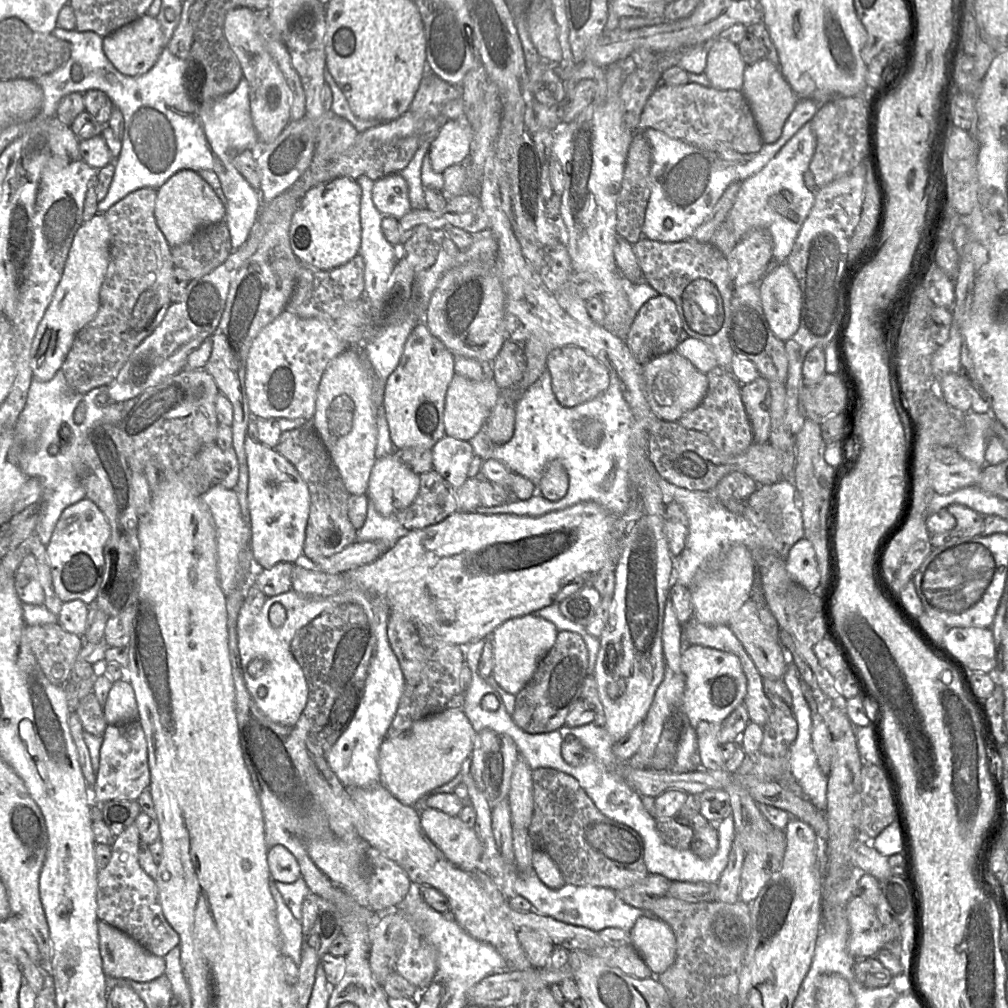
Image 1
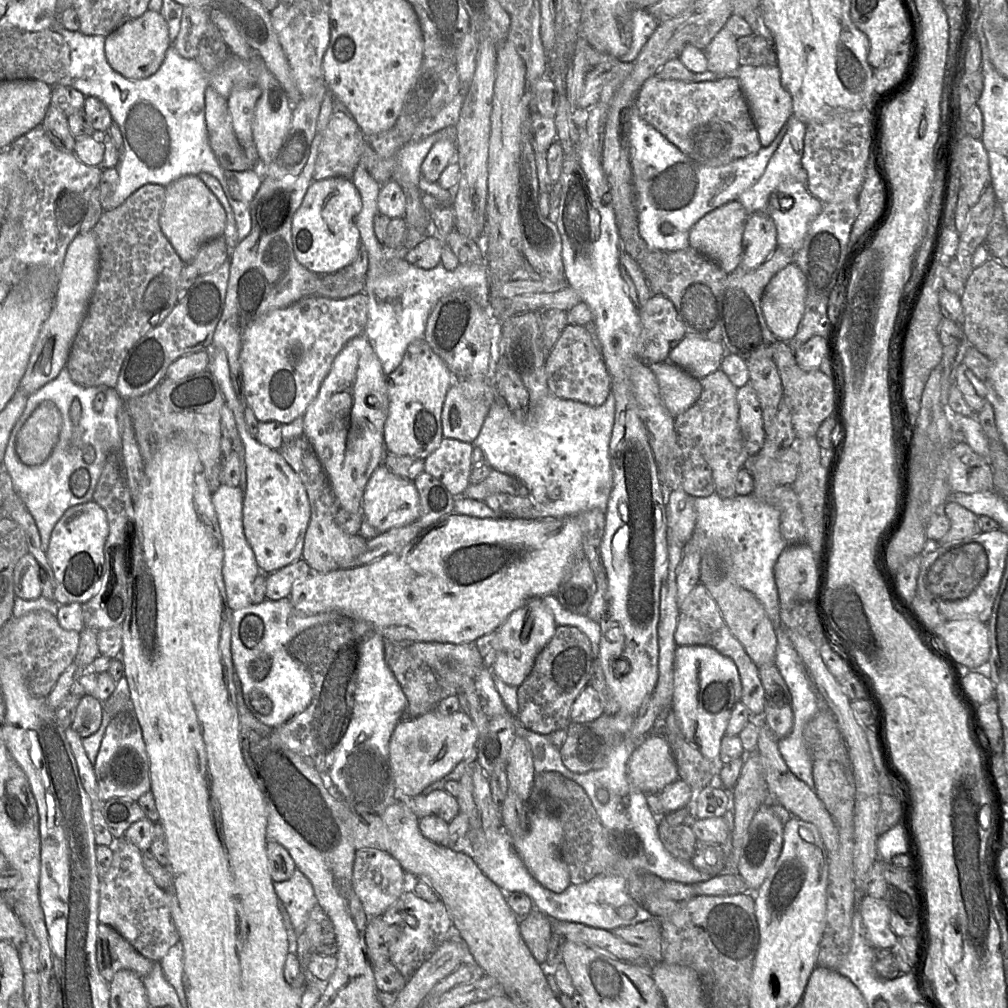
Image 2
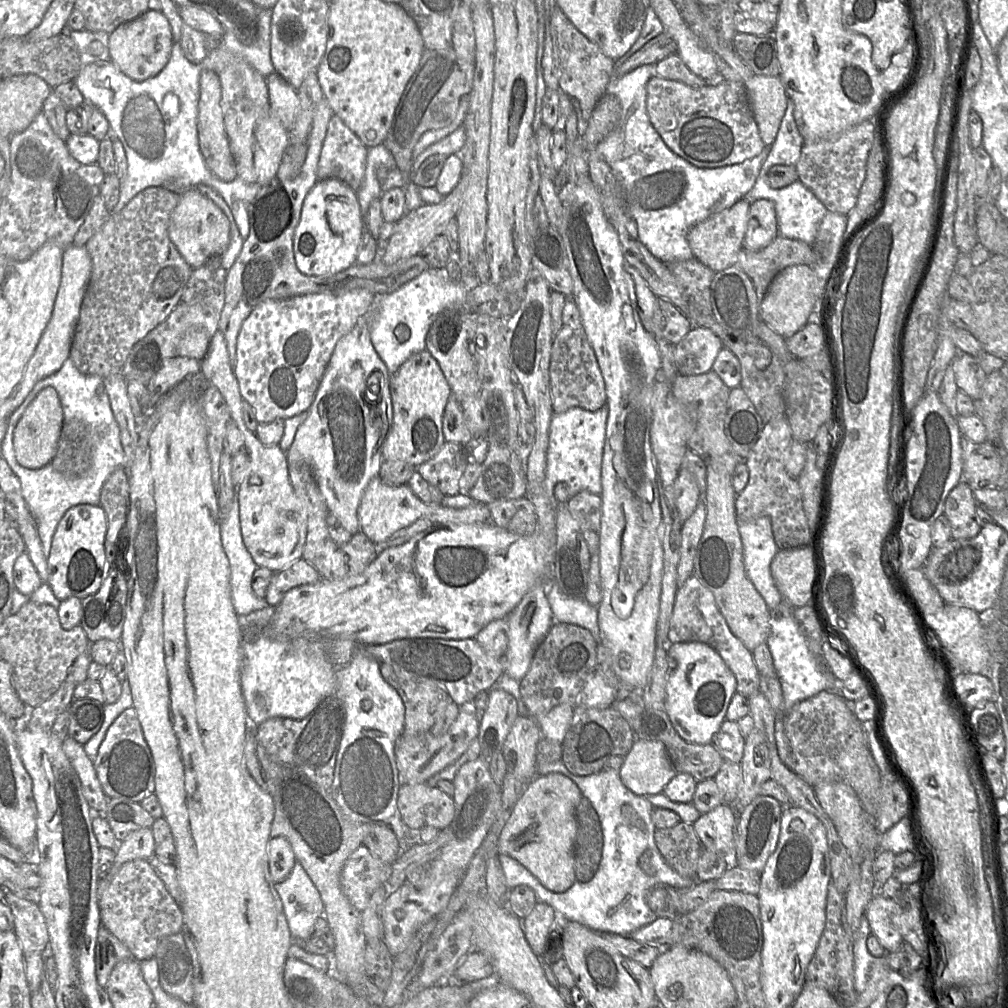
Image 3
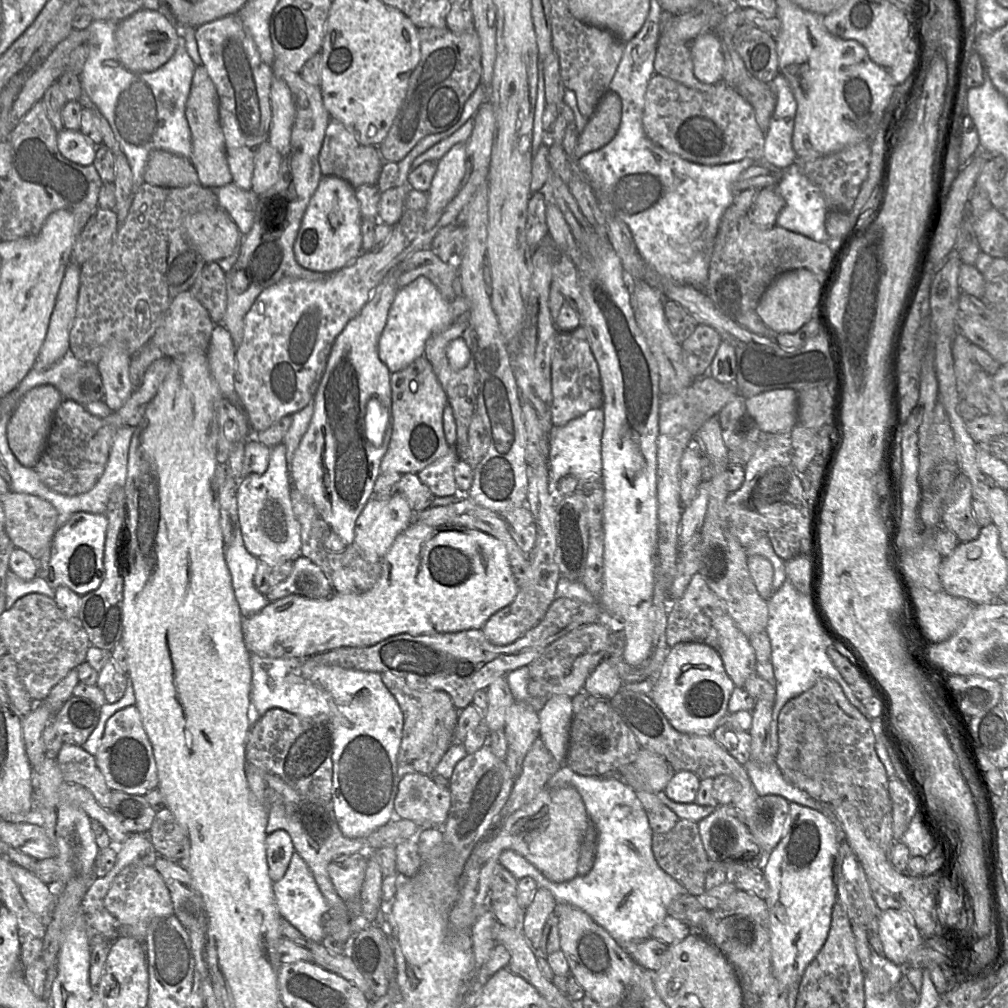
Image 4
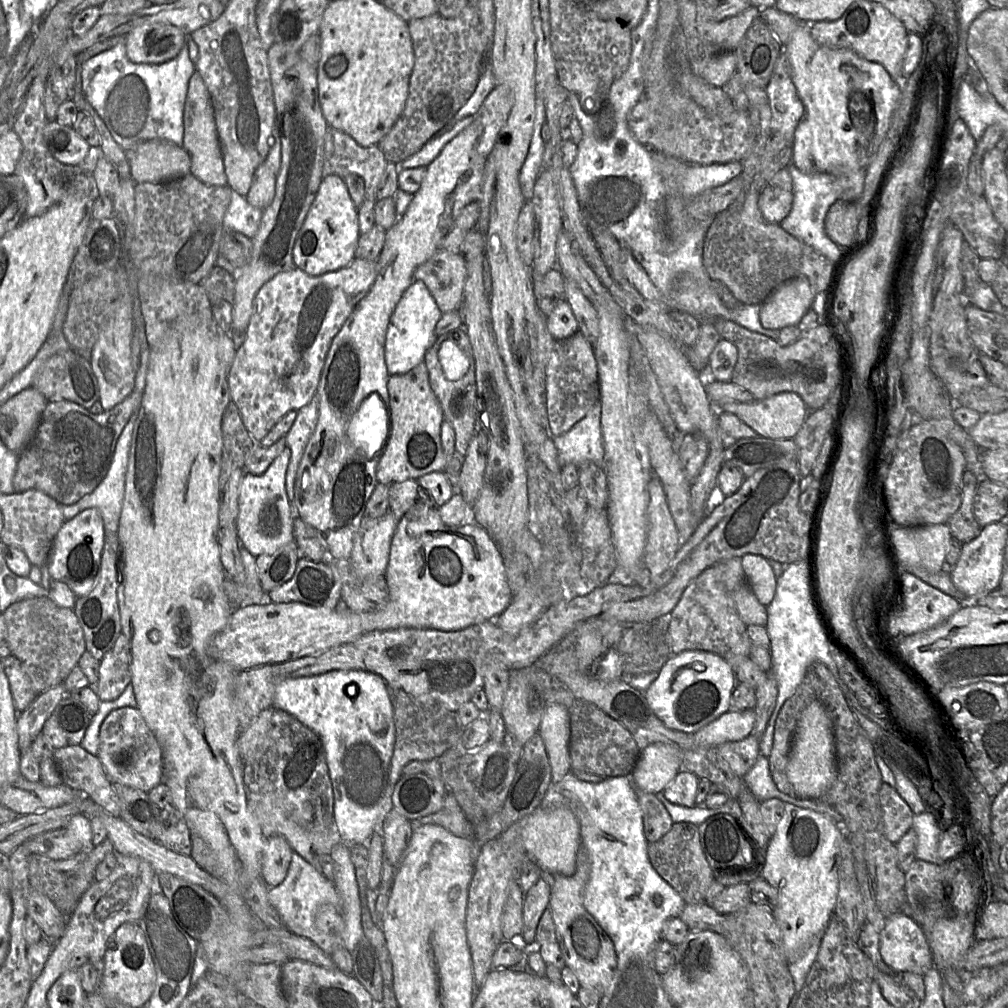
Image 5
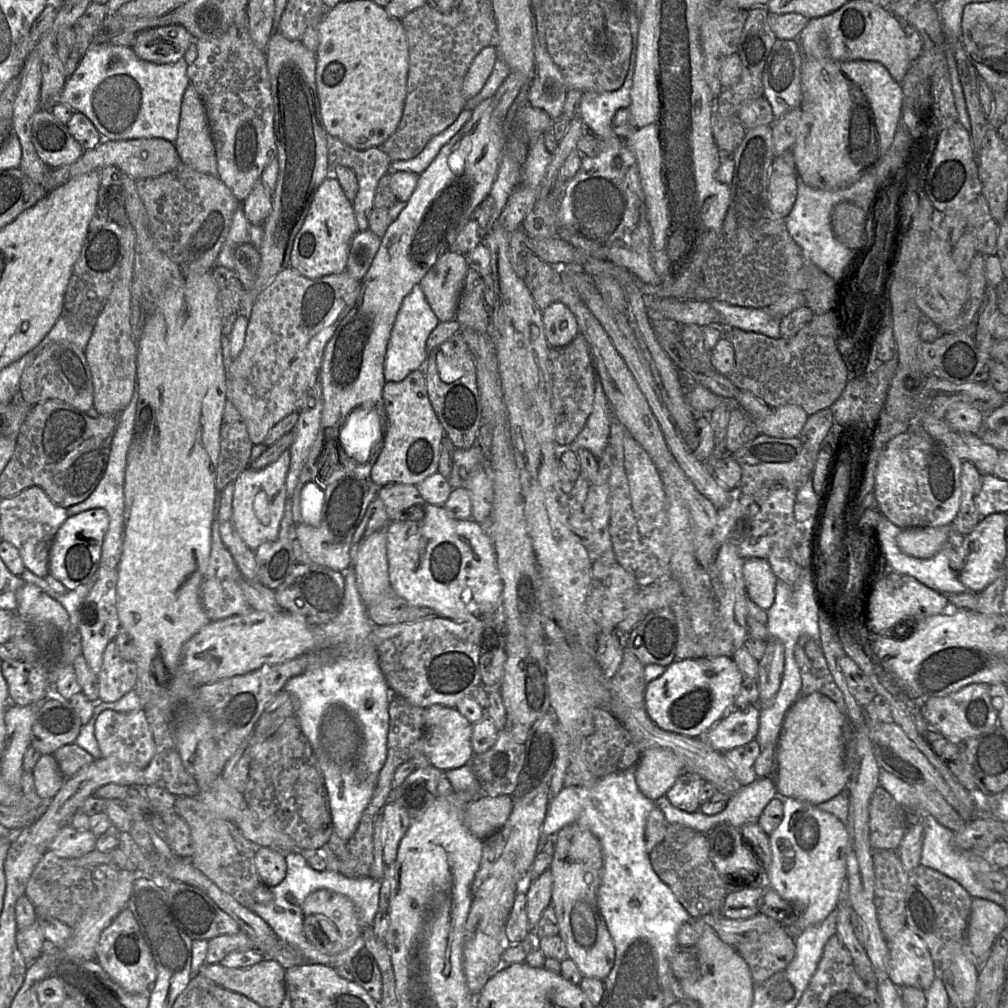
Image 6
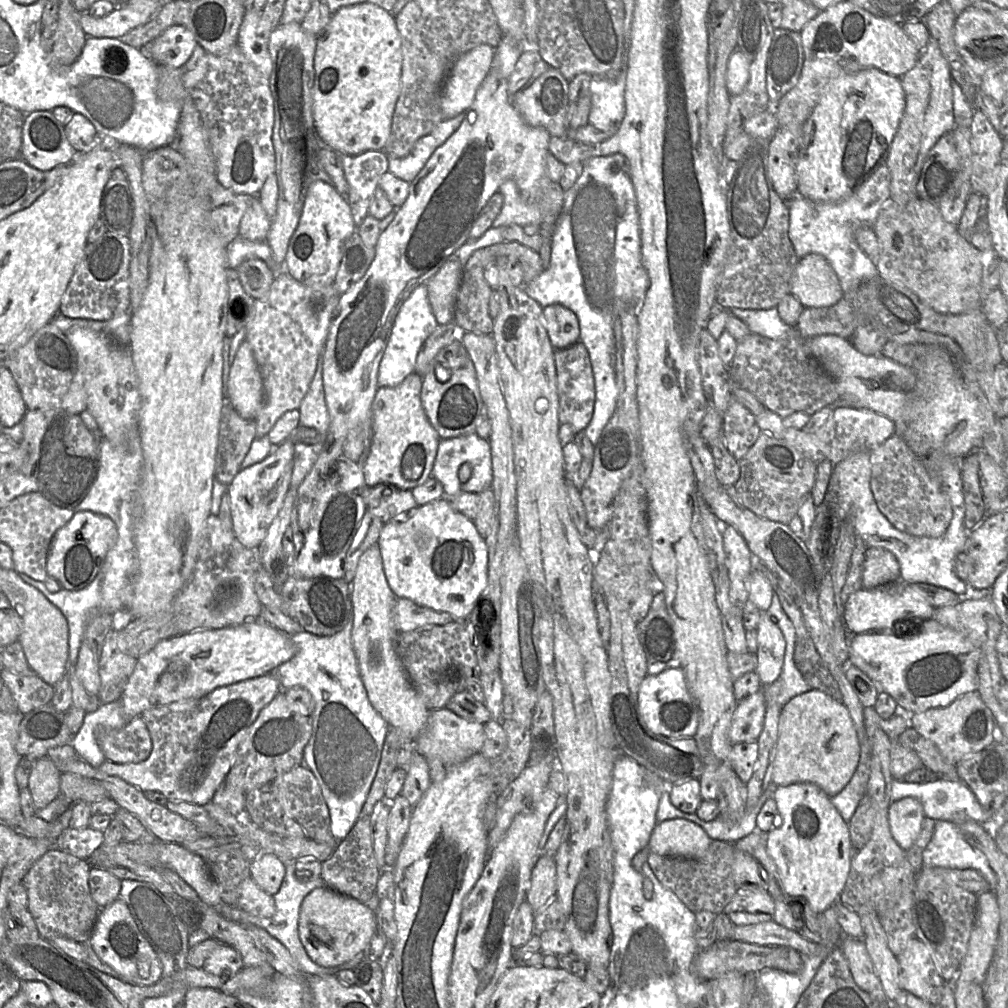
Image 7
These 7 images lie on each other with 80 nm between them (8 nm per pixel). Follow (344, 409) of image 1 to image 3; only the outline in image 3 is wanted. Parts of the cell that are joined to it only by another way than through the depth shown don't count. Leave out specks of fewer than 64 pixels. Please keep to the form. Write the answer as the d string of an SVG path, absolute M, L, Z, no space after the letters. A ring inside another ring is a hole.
M375 302L356 326L337 342L307 417L298 428L294 442L287 452L289 463L305 461L309 465L326 501L329 515L336 517L351 535L361 532L358 508L369 482L373 478L379 477L381 463L384 460L382 456L383 443L393 419L389 385L391 374L376 352L371 340L371 330L376 314Z

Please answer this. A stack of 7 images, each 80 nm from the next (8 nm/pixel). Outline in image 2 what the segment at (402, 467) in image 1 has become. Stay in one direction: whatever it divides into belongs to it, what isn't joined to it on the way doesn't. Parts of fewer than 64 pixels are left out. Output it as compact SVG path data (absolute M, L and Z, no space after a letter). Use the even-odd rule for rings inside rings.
M381 464L366 485L362 498L362 515L379 533L415 522L420 515L420 498L414 482L395 475Z

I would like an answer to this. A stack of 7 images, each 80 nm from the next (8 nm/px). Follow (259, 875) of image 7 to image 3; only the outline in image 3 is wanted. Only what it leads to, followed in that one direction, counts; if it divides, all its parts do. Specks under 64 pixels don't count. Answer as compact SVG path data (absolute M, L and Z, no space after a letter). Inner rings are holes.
M281 836L269 839L268 863L274 883L286 880L296 863L296 857L287 839Z

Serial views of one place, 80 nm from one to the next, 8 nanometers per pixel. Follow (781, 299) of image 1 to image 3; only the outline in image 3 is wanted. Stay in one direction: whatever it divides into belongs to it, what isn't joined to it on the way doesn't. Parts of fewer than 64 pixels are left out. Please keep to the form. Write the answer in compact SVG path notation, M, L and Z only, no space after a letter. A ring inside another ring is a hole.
M792 265L783 269L774 277L761 302L761 321L785 339L794 335L809 323L823 284L811 266Z

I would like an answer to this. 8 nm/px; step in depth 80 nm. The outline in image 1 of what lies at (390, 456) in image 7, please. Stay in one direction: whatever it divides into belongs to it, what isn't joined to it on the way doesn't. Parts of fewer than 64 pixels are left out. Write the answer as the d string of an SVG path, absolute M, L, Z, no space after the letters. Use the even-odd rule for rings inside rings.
M427 324L416 325L408 337L399 365L388 377L384 393L384 413L389 425L391 441L395 449L420 447L432 449L445 435L444 406L448 386L455 374L453 353L435 337Z

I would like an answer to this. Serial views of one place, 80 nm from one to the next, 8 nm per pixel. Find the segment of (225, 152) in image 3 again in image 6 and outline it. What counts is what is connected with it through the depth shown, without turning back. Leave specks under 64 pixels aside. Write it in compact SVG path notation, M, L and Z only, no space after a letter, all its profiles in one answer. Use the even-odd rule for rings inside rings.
M190 82L182 99L178 137L174 144L182 163L198 172L218 177L205 105Z

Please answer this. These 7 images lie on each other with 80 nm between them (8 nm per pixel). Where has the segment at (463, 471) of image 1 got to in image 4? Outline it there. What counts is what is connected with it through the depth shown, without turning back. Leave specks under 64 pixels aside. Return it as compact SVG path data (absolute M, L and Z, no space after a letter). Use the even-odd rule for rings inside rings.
M453 446L443 457L422 469L418 476L435 497L455 496L459 493L454 471L459 458Z

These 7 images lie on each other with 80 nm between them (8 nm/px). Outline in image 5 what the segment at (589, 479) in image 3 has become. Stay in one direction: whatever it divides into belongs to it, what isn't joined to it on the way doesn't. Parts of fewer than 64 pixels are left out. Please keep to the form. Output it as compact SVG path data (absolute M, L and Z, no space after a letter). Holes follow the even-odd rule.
M600 395L584 418L565 434L553 437L553 443L561 467L588 461L603 466L605 449L601 430Z

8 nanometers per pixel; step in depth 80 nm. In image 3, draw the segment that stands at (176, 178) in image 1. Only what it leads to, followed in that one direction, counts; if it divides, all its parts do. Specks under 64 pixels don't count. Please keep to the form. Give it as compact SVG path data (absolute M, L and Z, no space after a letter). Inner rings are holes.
M195 187L188 188L181 194L179 203L172 213L168 232L172 243L192 268L205 266L210 259L221 256L230 243L230 222L226 214Z

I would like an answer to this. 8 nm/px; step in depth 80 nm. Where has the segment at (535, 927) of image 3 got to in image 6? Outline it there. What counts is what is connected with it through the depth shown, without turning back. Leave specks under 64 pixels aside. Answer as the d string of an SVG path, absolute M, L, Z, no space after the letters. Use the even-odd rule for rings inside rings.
M550 869L545 870L534 880L523 886L527 900L529 931L533 932L543 910L551 904L553 877Z

